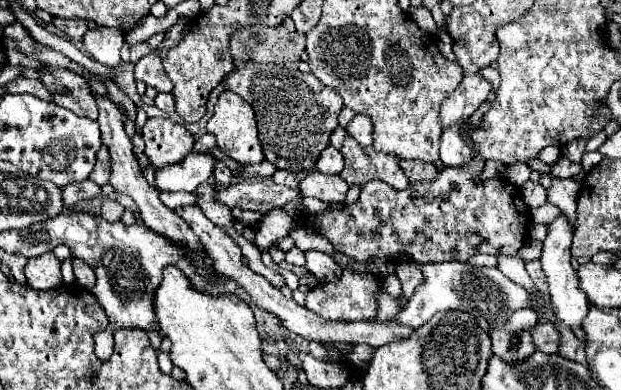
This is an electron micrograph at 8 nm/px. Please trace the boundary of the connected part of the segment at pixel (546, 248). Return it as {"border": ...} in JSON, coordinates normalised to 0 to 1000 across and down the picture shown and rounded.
{"border":[[[903,551],[890,572],[884,572],[884,603],[874,618],[871,679],[874,679],[881,731],[884,731],[884,777],[887,777],[894,813],[900,818],[900,833],[916,838],[916,844],[929,844],[929,838],[936,838],[939,818],[945,813],[948,772],[945,772],[945,756],[939,746],[932,746],[929,700],[919,685],[919,613],[923,613],[923,592],[919,592],[910,551]]]}

